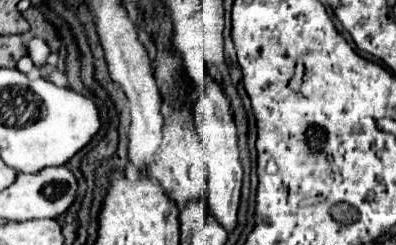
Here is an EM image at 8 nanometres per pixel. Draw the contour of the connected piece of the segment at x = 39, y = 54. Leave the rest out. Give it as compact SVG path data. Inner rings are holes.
M27 36L25 40L29 40L29 56L31 56L31 60L35 62L35 66L45 64L45 60L47 60L47 56L49 56L47 44L45 44L41 38L29 38L29 36Z

